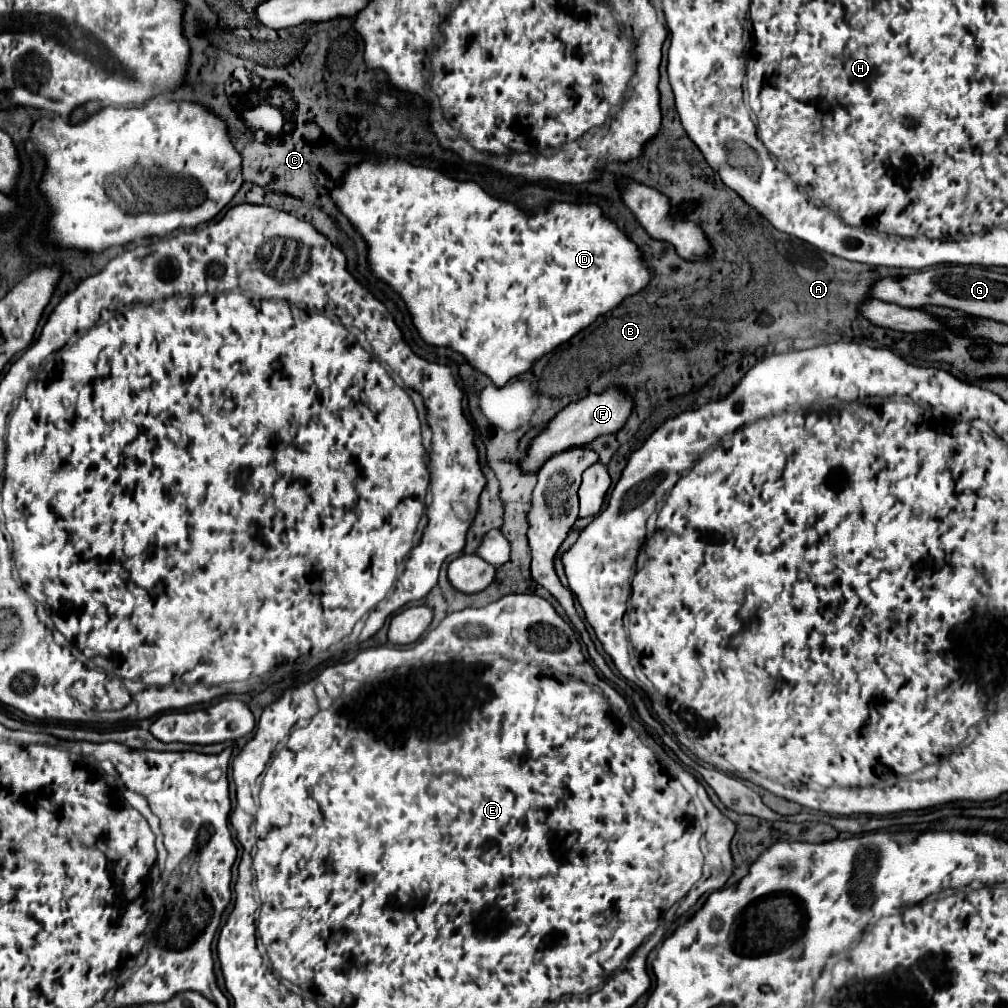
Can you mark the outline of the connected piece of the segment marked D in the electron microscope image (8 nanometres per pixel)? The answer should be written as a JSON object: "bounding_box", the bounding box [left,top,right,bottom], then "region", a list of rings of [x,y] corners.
{"bounding_box":[330,157,654,387],"region":[[[388,157],[384,161],[366,159],[366,161],[360,161],[358,165],[350,165],[346,169],[346,173],[342,175],[340,187],[334,187],[330,191],[330,197],[332,197],[334,205],[350,219],[354,229],[366,241],[368,267],[370,267],[372,275],[378,277],[380,281],[384,281],[386,285],[390,285],[404,299],[420,337],[428,345],[450,347],[452,351],[464,355],[466,361],[470,361],[470,365],[478,373],[490,377],[494,381],[494,385],[498,385],[498,387],[502,387],[510,379],[526,373],[532,363],[542,359],[542,355],[550,353],[560,343],[566,343],[568,339],[578,335],[582,329],[586,329],[590,323],[594,323],[598,319],[598,315],[608,313],[608,309],[614,309],[626,297],[640,293],[654,277],[652,267],[646,263],[646,259],[642,255],[642,249],[616,225],[616,221],[604,217],[602,209],[592,203],[576,205],[576,203],[564,203],[564,201],[550,201],[542,211],[528,213],[510,201],[492,197],[474,181],[456,181],[436,169],[416,167],[416,165],[410,165],[408,161],[396,159],[396,157]]]}

